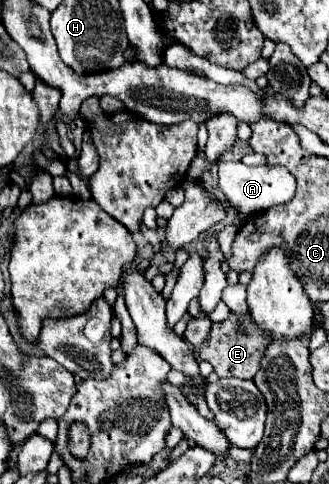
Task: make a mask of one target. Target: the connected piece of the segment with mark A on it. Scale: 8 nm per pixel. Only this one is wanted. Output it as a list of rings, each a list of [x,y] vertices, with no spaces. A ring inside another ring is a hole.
[[[221,162],[221,190],[229,202],[229,206],[239,214],[247,216],[251,212],[269,210],[271,206],[285,204],[295,194],[295,178],[283,166],[245,166],[243,162]]]

